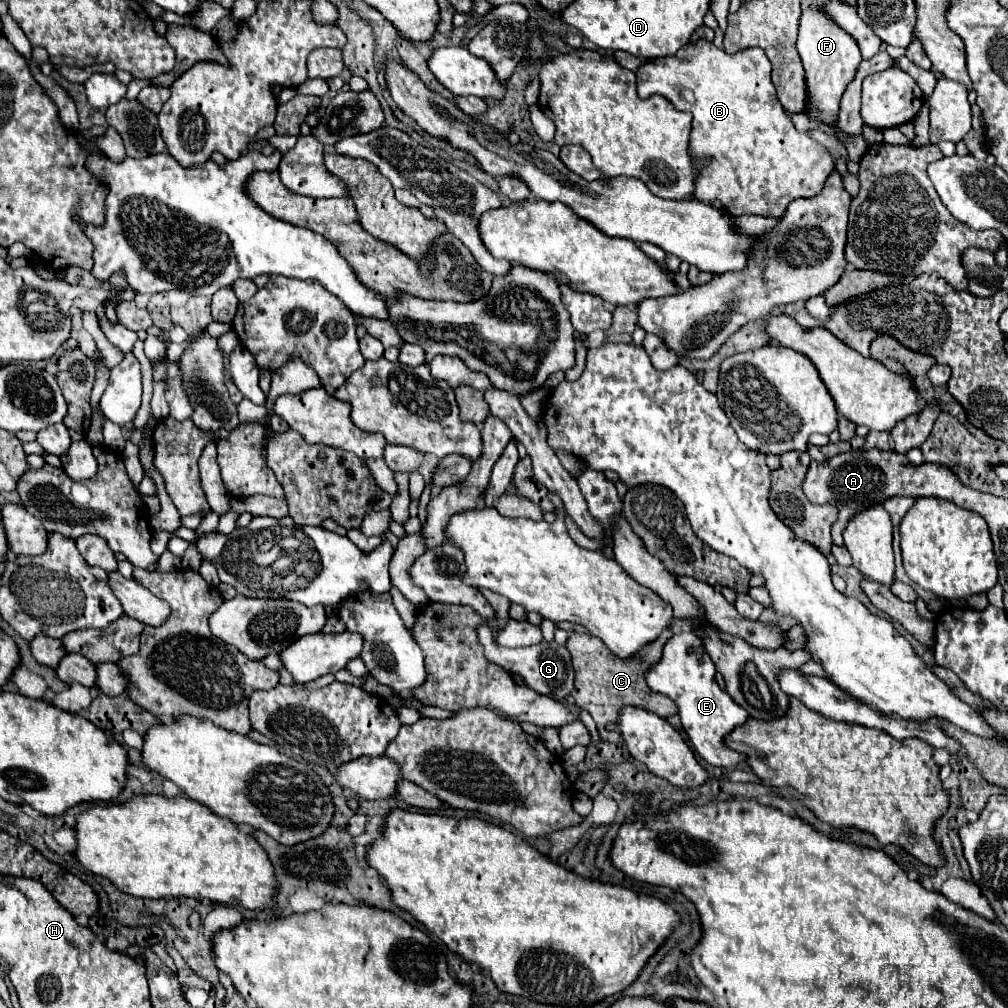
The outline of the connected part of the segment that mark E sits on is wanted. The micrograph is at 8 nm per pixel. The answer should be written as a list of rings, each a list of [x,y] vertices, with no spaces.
[[[678,619],[674,623],[677,623],[672,626],[674,635],[666,642],[664,656],[658,662],[658,666],[652,666],[648,670],[646,682],[652,692],[666,694],[676,702],[688,740],[708,764],[722,766],[722,768],[736,768],[746,760],[746,756],[728,748],[724,744],[724,738],[736,726],[744,724],[750,716],[714,682],[714,662],[708,656],[704,642],[698,636],[694,636],[688,624]]]

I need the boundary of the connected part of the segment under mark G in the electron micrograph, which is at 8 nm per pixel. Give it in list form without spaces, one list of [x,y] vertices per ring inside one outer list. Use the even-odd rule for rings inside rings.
[[[480,624],[476,628],[478,634],[478,642],[484,648],[484,656],[486,660],[504,668],[510,674],[520,674],[524,684],[534,690],[536,694],[542,696],[550,696],[556,700],[566,700],[570,696],[570,692],[574,690],[574,668],[572,668],[572,656],[564,646],[558,646],[556,642],[548,644],[548,642],[540,642],[536,646],[528,646],[528,648],[502,648],[500,644],[496,644],[492,639],[492,629],[487,624]]]

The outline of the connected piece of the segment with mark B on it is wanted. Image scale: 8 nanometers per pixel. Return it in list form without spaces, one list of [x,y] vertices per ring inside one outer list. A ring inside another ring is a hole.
[[[700,40],[688,44],[676,56],[650,60],[636,72],[638,94],[648,98],[650,94],[662,94],[676,110],[692,112],[690,152],[694,168],[698,172],[692,198],[712,204],[720,200],[724,210],[732,216],[756,214],[780,218],[786,212],[790,200],[816,196],[826,178],[836,170],[830,152],[806,132],[796,130],[790,114],[776,98],[776,88],[770,80],[770,60],[762,48],[748,48],[738,54],[728,54],[716,48],[712,42]]]

